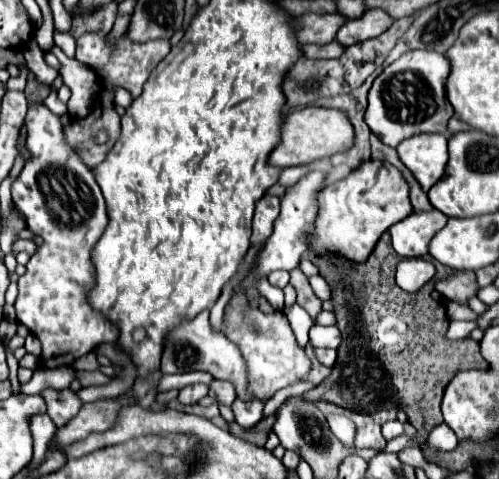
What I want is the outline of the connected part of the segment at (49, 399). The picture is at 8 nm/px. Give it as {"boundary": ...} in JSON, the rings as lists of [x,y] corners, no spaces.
{"boundary":[[[68,388],[60,390],[60,392],[56,392],[56,390],[44,390],[42,396],[44,396],[46,406],[48,406],[46,412],[50,414],[50,418],[54,420],[56,426],[68,424],[78,414],[78,410],[82,406],[78,396],[72,390],[68,390]]]}

